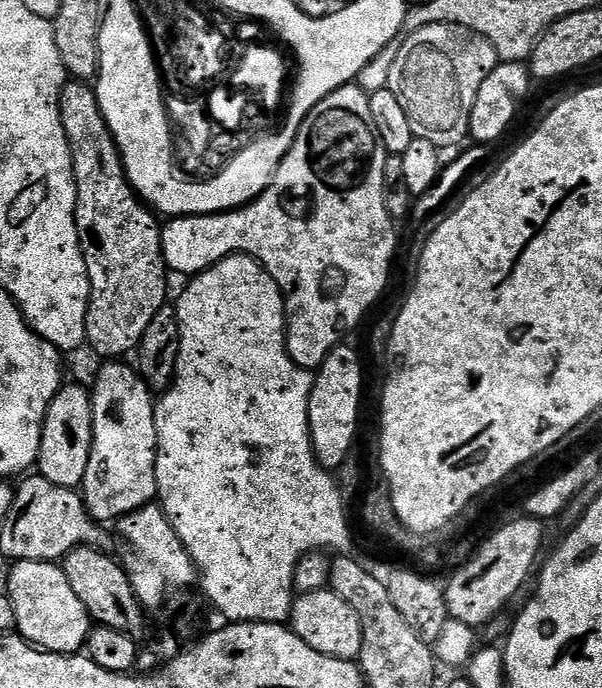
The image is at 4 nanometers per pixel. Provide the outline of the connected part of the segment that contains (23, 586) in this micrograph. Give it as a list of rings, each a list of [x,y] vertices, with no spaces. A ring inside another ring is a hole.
[[[17,560],[11,565],[12,577],[8,580],[6,591],[14,602],[15,631],[23,636],[30,644],[44,648],[47,652],[67,652],[76,654],[88,643],[90,617],[86,606],[78,602],[78,594],[66,582],[66,574],[59,563],[47,560]]]

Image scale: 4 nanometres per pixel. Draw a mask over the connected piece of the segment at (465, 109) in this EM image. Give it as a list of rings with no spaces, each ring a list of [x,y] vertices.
[[[449,23],[422,26],[416,32],[407,33],[403,40],[404,45],[395,49],[387,88],[402,105],[413,137],[434,142],[441,150],[464,139],[467,141],[474,98],[478,98],[486,74],[498,63],[494,46],[474,29]]]

